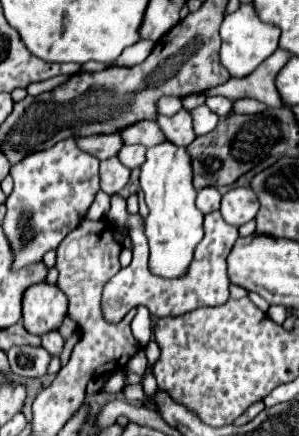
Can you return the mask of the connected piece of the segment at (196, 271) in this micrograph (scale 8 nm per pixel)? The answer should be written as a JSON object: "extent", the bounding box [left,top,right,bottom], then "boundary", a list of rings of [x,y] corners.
{"extent":[101,196,239,324],"boundary":[[[111,196],[111,210],[107,220],[115,226],[127,226],[129,238],[133,242],[131,266],[121,268],[103,288],[101,312],[107,322],[111,324],[121,322],[125,314],[139,304],[147,306],[153,316],[167,318],[167,316],[183,316],[203,306],[221,306],[229,300],[229,278],[227,278],[225,260],[235,240],[239,238],[239,232],[231,224],[225,224],[219,212],[211,212],[209,216],[205,216],[205,238],[195,248],[195,258],[193,258],[193,264],[189,266],[189,276],[183,276],[181,280],[157,280],[157,276],[149,276],[149,266],[147,266],[149,246],[143,234],[143,218],[139,214],[135,216],[127,214],[125,200],[121,196]]]}

